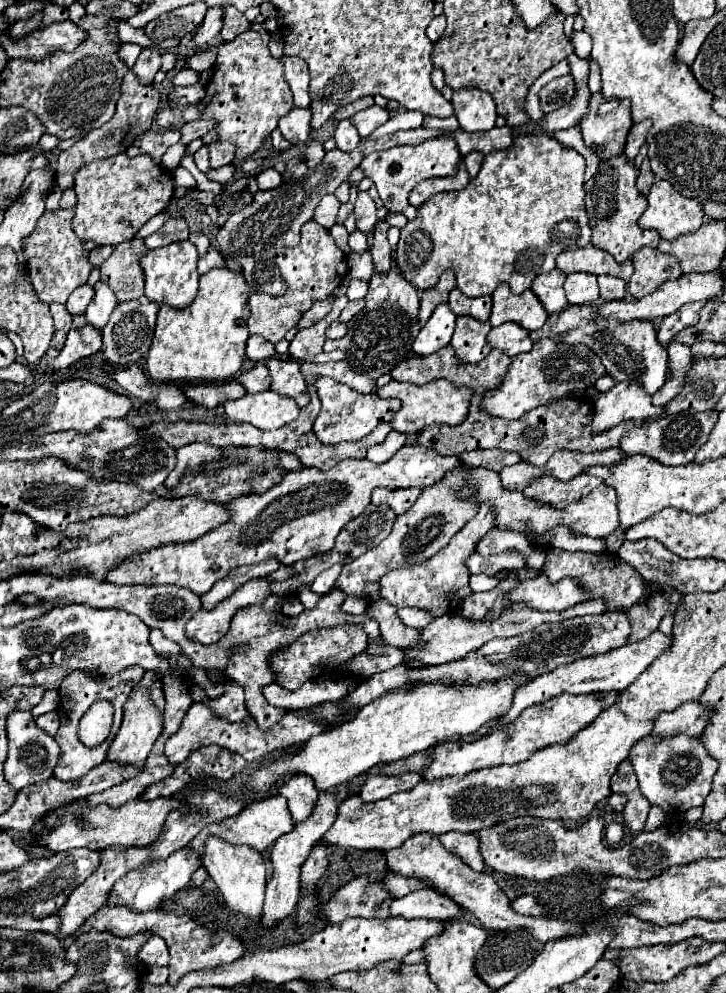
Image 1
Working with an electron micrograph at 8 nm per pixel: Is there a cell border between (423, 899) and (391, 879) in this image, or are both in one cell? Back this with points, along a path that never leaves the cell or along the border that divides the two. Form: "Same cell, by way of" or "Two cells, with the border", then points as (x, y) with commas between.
Two cells, with the border (396, 899), (403, 898), (403, 896), (406, 896), (407, 894), (414, 892), (415, 890), (420, 890), (428, 887)

